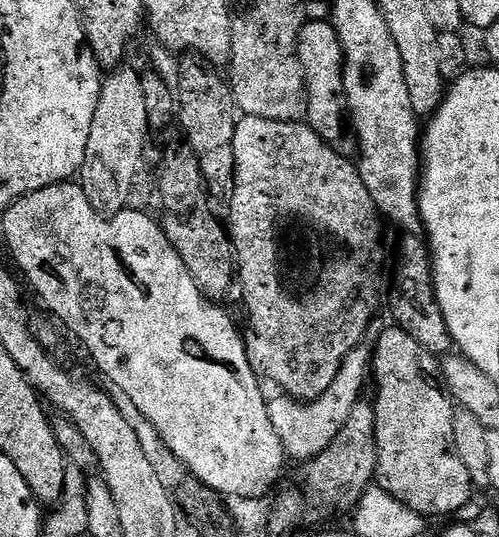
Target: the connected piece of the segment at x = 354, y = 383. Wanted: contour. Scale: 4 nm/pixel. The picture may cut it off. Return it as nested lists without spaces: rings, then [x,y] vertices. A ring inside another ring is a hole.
[[[376,326],[369,327],[359,341],[359,345],[355,345],[355,349],[347,353],[347,361],[343,361],[339,373],[335,373],[335,381],[331,381],[331,389],[327,389],[327,393],[323,393],[317,399],[302,401],[291,399],[288,395],[281,393],[278,394],[278,399],[268,400],[271,425],[275,433],[279,433],[281,443],[285,447],[285,454],[290,460],[314,459],[319,453],[323,453],[323,449],[327,449],[327,445],[331,445],[331,441],[335,441],[339,429],[343,429],[355,405],[362,402],[361,390],[364,389],[365,382],[367,384],[370,382],[373,354],[380,336],[381,331]]]

